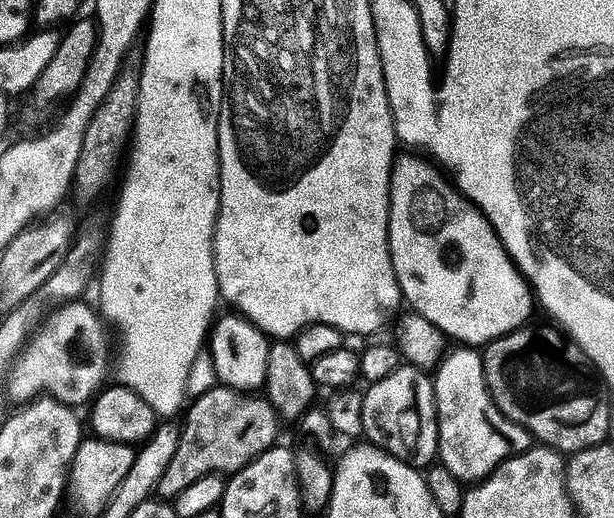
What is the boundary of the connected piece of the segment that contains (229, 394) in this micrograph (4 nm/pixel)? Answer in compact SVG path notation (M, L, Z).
M219 384L206 395L195 399L187 407L187 414L188 420L182 424L183 434L182 440L178 444L178 453L174 455L174 460L170 460L170 468L166 468L166 476L162 476L160 481L158 494L164 500L177 499L182 492L186 492L186 488L190 488L190 484L211 474L221 476L236 474L242 468L246 468L255 458L262 456L279 443L276 441L280 438L281 416L267 397L256 392L244 393Z

